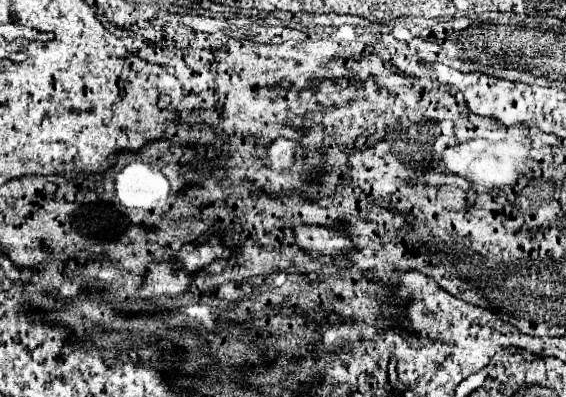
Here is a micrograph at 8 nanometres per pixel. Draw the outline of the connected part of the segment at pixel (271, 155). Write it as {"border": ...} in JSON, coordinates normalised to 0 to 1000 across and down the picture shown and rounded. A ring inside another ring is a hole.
{"border":[[[488,350],[477,375],[473,375],[473,395],[463,401],[466,416],[488,426],[488,431],[512,431],[523,411],[523,375],[527,355],[509,355],[509,350]]]}

